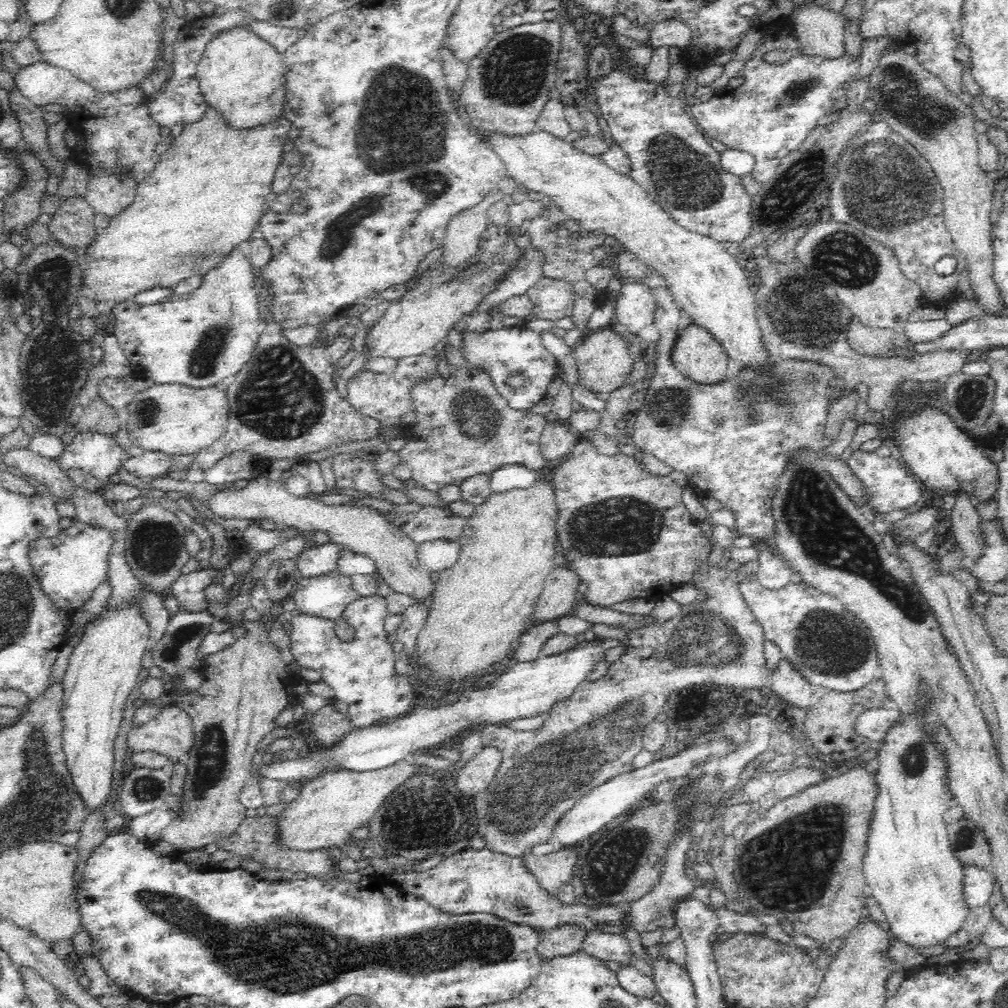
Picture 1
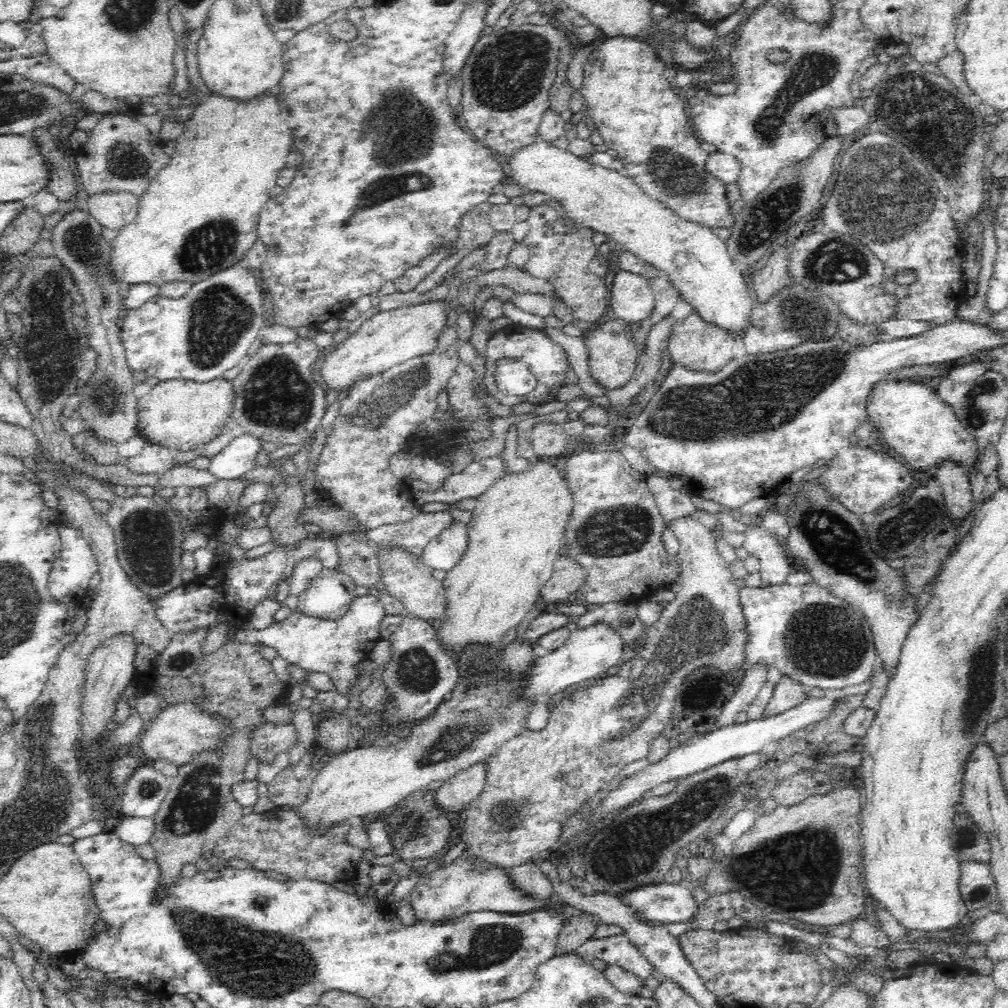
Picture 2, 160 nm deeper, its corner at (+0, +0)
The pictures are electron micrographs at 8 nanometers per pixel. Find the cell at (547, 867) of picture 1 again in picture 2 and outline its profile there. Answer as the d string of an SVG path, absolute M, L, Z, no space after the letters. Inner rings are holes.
M534 861L521 864L510 870L515 884L521 890L532 894L535 898L548 899L554 894L554 888L549 875Z

